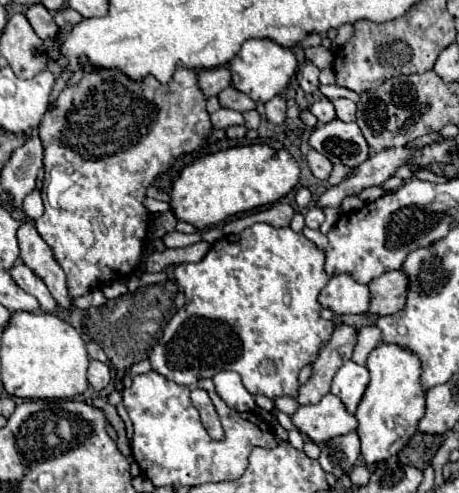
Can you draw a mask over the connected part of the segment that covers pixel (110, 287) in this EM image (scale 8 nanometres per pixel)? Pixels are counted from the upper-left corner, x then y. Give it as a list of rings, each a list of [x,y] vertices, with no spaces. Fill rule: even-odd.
[[[114,281],[102,288],[107,299],[113,299],[127,293],[127,287],[120,281]]]

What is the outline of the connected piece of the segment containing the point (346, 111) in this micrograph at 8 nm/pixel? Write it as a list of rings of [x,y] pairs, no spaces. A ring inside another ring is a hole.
[[[339,98],[339,100],[333,100],[333,106],[337,110],[337,118],[343,120],[343,122],[353,122],[355,120],[355,102],[347,100],[347,98]]]

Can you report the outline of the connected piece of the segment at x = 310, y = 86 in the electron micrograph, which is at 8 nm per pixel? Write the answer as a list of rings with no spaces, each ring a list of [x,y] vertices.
[[[307,64],[299,72],[299,86],[305,94],[313,94],[319,88],[319,68],[315,64]]]

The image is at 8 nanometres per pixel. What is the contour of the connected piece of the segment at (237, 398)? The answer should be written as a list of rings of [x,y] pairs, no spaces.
[[[219,372],[213,376],[213,384],[217,388],[217,394],[237,412],[253,412],[257,408],[253,396],[247,392],[247,388],[241,382],[241,376],[235,372]]]

